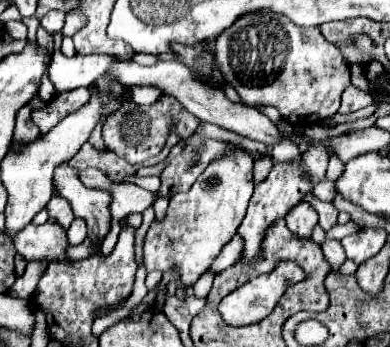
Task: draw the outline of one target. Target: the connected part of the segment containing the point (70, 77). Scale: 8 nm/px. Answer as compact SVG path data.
M62 32L52 35L56 49L51 63L49 63L49 75L51 81L55 83L57 93L71 91L77 87L89 87L95 83L97 77L107 73L117 61L113 55L73 55L65 57L59 51L60 40L63 38Z

